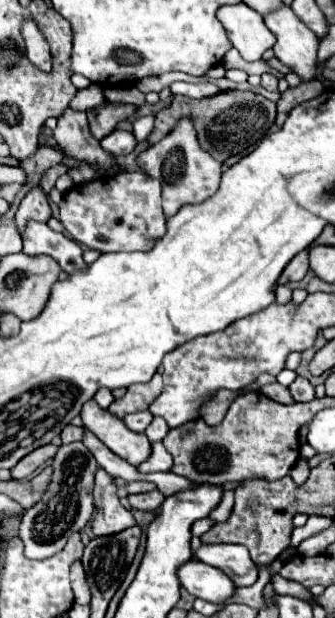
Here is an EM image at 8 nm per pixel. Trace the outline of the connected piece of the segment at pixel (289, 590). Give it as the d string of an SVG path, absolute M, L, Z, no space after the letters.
M273 573L271 585L273 585L273 591L279 595L295 595L295 597L301 597L305 601L309 601L309 597L311 597L311 593L303 589L303 585L295 583L295 581L287 581L279 573Z

